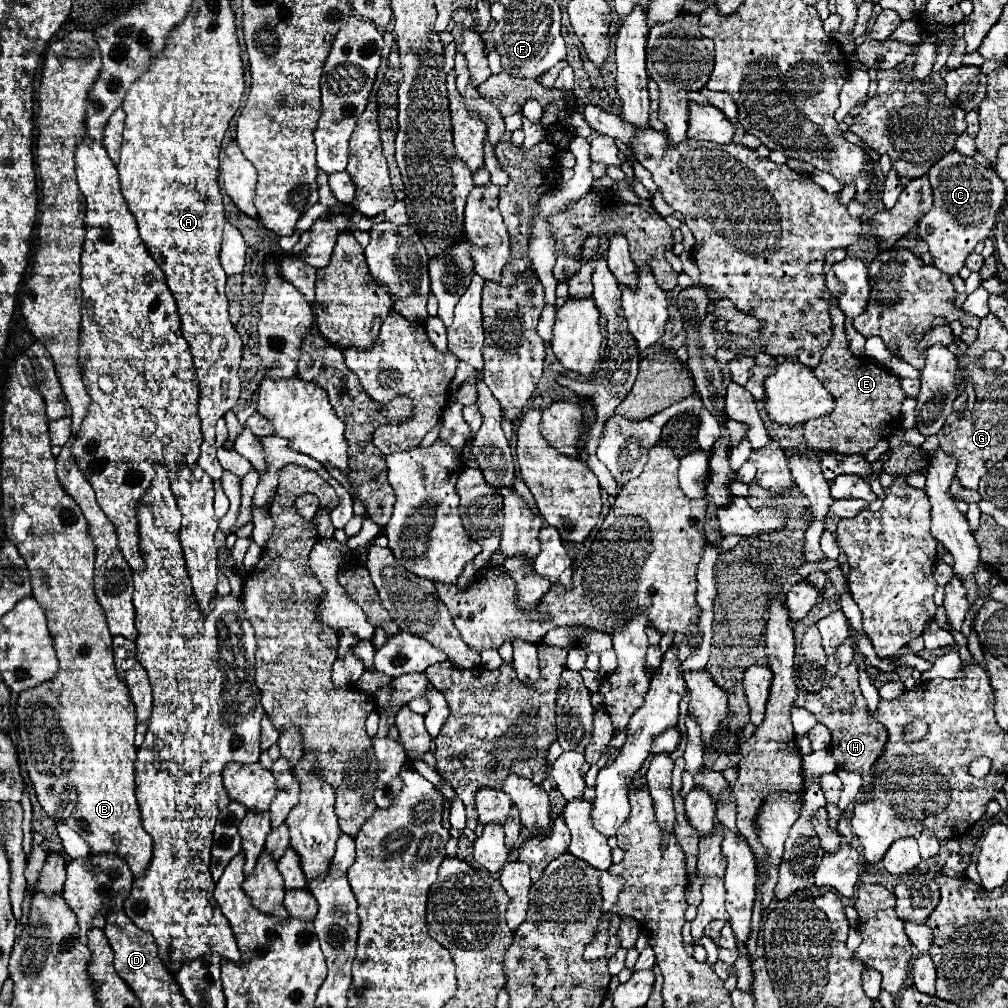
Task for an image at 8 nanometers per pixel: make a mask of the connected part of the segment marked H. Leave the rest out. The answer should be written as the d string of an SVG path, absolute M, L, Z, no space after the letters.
M844 640L836 654L828 658L826 662L826 678L824 686L818 692L808 692L804 708L816 716L818 722L822 722L832 732L832 754L836 758L838 770L858 772L864 780L862 792L868 792L872 786L872 766L884 752L884 744L888 738L886 728L872 718L872 714L866 708L866 700L858 688L858 666L854 660L854 640Z

